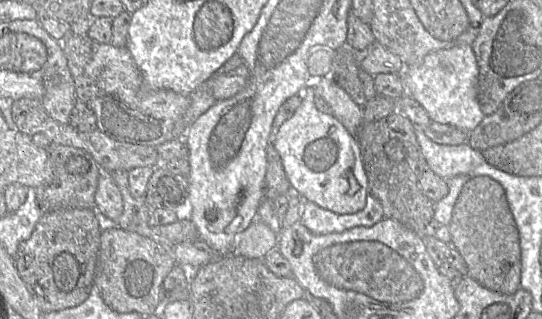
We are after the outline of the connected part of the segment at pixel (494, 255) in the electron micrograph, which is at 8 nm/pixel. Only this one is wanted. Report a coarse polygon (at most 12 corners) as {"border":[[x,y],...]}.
{"border":[[486,175],[461,189],[448,227],[468,276],[521,288],[519,231]]}

